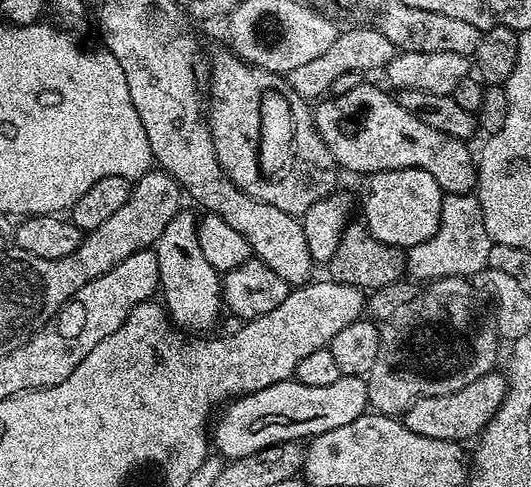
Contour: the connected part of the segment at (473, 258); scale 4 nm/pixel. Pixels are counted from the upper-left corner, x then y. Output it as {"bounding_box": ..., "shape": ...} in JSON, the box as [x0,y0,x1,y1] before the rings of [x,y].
{"bounding_box":[417,193,492,282],"shape":[[[446,193],[440,210],[439,229],[431,239],[417,246],[425,248],[425,282],[447,276],[472,278],[479,270],[488,267],[492,245],[477,196],[474,193]]]}

